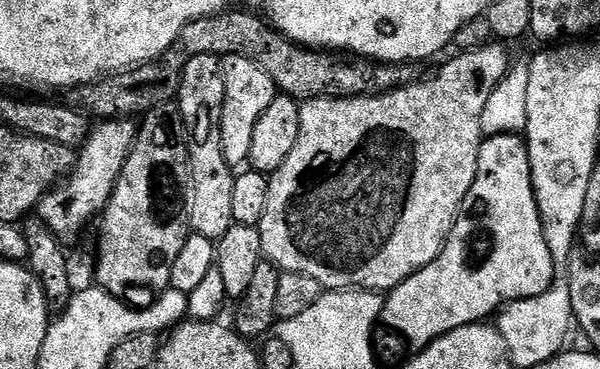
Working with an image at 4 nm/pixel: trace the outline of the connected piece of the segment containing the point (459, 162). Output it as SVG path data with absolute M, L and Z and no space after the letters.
M490 42L487 46L470 52L457 52L454 60L447 61L430 80L418 78L407 87L396 88L394 92L382 96L342 96L340 100L326 98L304 101L299 114L299 138L295 138L295 147L291 149L291 154L287 154L283 166L279 166L279 170L269 176L267 206L263 209L259 225L262 257L281 272L307 274L307 278L315 278L315 282L319 282L325 290L368 290L378 294L398 288L404 280L411 278L411 274L435 262L451 234L453 224L457 221L461 203L465 201L475 182L477 155L483 139L483 110L511 67L509 52L505 48L508 47L504 43Z

